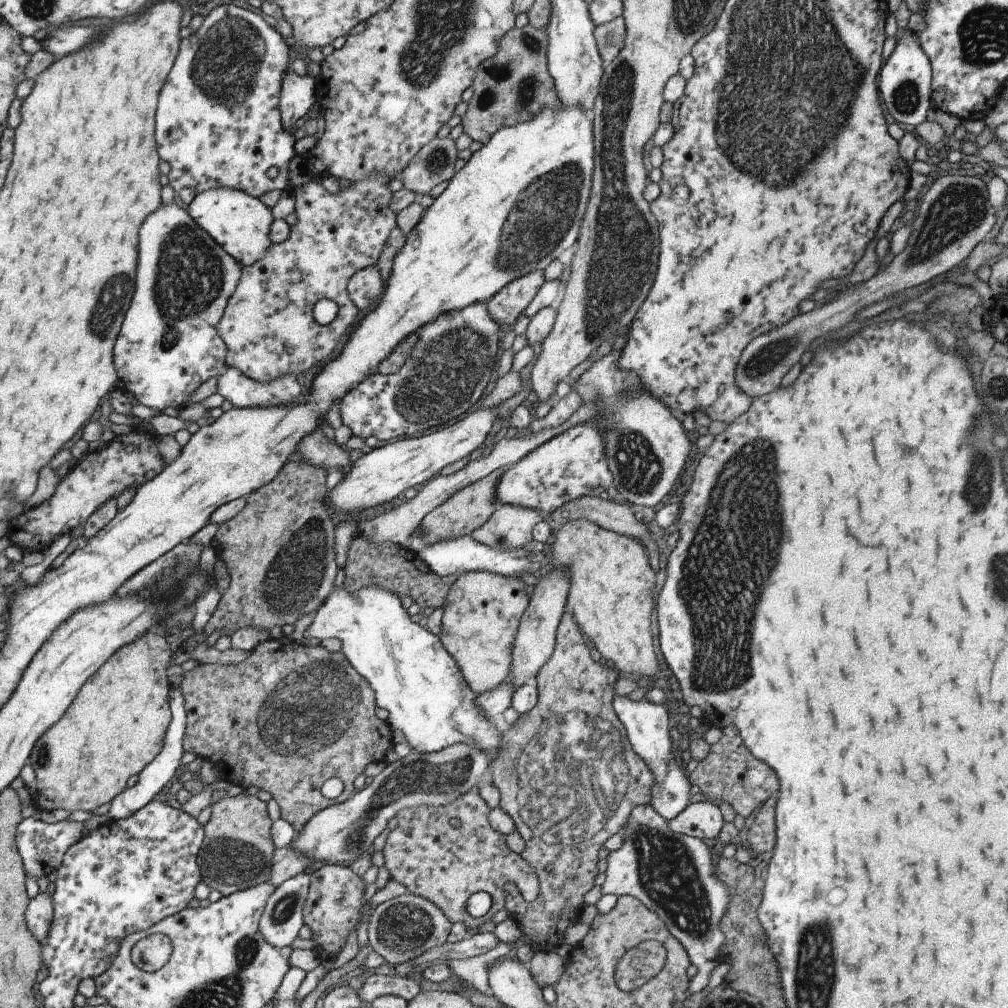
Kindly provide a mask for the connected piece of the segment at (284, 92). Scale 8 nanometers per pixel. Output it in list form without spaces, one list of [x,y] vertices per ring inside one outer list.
[[[285,73],[279,100],[281,121],[285,131],[294,138],[295,142],[297,139],[294,137],[294,132],[298,129],[296,122],[298,122],[298,119],[302,118],[317,101],[318,99],[315,95],[315,77],[312,77],[310,74],[300,77],[300,75]]]

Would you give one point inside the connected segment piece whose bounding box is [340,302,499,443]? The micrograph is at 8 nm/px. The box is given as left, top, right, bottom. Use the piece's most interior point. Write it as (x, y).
(445, 375)

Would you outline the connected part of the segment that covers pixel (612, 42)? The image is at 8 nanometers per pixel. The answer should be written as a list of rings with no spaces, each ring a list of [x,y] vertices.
[[[623,15],[595,26],[593,33],[602,60],[611,63],[625,45],[625,20]]]

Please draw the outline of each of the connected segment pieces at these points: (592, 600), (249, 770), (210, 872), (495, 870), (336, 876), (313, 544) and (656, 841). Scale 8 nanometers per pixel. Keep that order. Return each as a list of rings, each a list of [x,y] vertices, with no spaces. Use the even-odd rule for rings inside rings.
[[[578,519],[562,525],[554,545],[544,547],[552,552],[551,564],[556,567],[566,565],[571,574],[569,604],[567,608],[575,616],[582,632],[588,636],[588,642],[598,658],[612,660],[619,675],[630,675],[641,684],[655,685],[656,674],[660,671],[658,656],[654,650],[652,633],[652,611],[654,611],[654,592],[656,592],[656,573],[652,571],[645,547],[636,539],[625,537],[617,532],[602,528],[588,519]]]
[[[286,636],[279,641],[268,639],[260,641],[252,650],[250,656],[238,664],[200,664],[194,669],[184,672],[180,686],[185,700],[187,712],[187,728],[183,738],[183,750],[188,753],[196,753],[198,757],[206,759],[214,764],[219,777],[229,781],[231,784],[249,787],[256,785],[262,790],[268,791],[281,808],[281,818],[287,820],[295,828],[296,836],[301,828],[317,812],[324,810],[327,806],[337,805],[348,800],[357,790],[354,788],[354,780],[364,772],[364,768],[371,762],[382,761],[383,756],[392,747],[392,730],[386,721],[378,719],[374,710],[377,704],[375,692],[370,683],[351,665],[350,660],[344,656],[342,651],[337,653],[327,651],[322,643],[315,645],[301,643],[299,641],[288,642]],[[330,778],[340,778],[344,783],[343,792],[333,799],[324,797],[322,784]]]
[[[236,795],[224,797],[211,804],[211,816],[204,825],[205,837],[201,844],[198,862],[201,872],[201,880],[208,883],[212,890],[222,892],[226,897],[237,890],[244,890],[269,881],[271,862],[275,851],[270,834],[273,821],[268,815],[267,802],[262,801],[257,795]]]
[[[477,786],[460,795],[458,799],[439,807],[422,805],[402,809],[395,816],[398,825],[388,834],[383,847],[385,866],[391,874],[391,878],[404,884],[408,892],[433,902],[452,924],[465,924],[468,928],[468,936],[478,933],[486,921],[492,918],[496,912],[505,908],[504,886],[506,884],[515,884],[528,901],[536,900],[540,894],[539,878],[536,877],[534,867],[521,855],[510,850],[506,845],[506,837],[494,830],[489,821],[490,811],[491,808],[485,800],[482,800]],[[479,890],[490,894],[492,905],[489,912],[483,917],[472,917],[466,911],[466,901]]]
[[[322,865],[309,872],[309,893],[303,908],[303,919],[316,942],[314,953],[318,958],[337,956],[344,950],[350,932],[361,920],[366,881],[354,873],[349,865]]]
[[[289,460],[268,484],[246,496],[246,506],[234,518],[218,524],[214,546],[218,558],[226,564],[230,586],[205,626],[205,638],[214,630],[224,630],[223,635],[231,636],[245,626],[271,630],[275,626],[294,624],[300,616],[316,612],[332,593],[339,568],[334,561],[334,522],[323,502],[329,473],[326,467],[308,461]]]
[[[648,803],[636,805],[622,827],[622,846],[610,851],[606,858],[605,881],[602,894],[630,895],[638,898],[646,908],[655,912],[664,922],[672,936],[675,936],[686,949],[689,961],[697,968],[697,973],[688,984],[688,991],[693,994],[704,989],[710,982],[716,966],[724,962],[721,949],[725,944],[725,934],[721,922],[731,901],[729,886],[721,881],[715,867],[712,851],[699,838],[677,833],[668,825],[668,821],[660,816]]]

